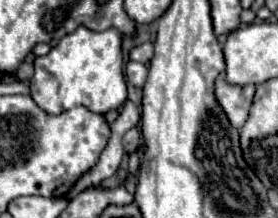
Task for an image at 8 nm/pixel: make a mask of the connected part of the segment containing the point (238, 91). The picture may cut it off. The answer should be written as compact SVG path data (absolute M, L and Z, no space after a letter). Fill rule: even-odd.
M223 75L217 79L215 97L217 97L221 109L225 111L227 119L231 121L231 127L241 129L243 123L247 121L253 93L255 93L255 85L245 85L245 87L229 85Z

